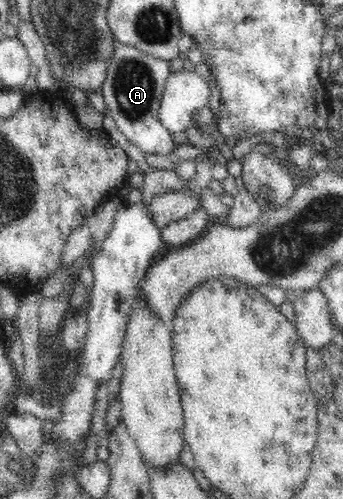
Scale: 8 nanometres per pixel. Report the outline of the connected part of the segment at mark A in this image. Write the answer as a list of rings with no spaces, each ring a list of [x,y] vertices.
[[[122,44],[115,48],[107,66],[106,82],[102,88],[105,108],[110,110],[110,116],[124,136],[146,154],[171,155],[174,148],[176,137],[159,119],[160,103],[170,73],[168,61],[158,60],[134,46]]]

